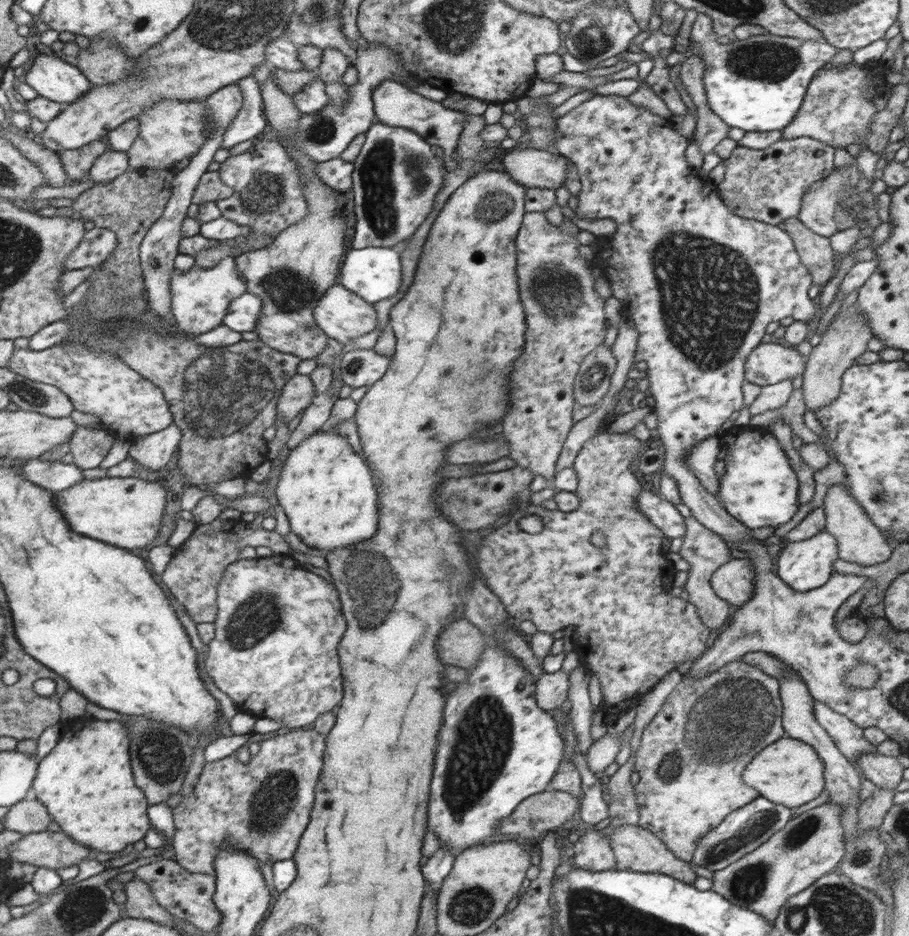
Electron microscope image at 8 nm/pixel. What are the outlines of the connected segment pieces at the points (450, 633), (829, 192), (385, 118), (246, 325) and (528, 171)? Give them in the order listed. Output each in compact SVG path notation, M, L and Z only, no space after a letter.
M455 620L443 630L443 638L439 638L439 658L445 664L467 670L478 663L487 644L478 627L467 620Z
M857 164L833 168L827 177L806 190L798 210L798 219L810 232L821 237L829 238L840 233L844 226L837 219L839 194L845 185L853 187L858 181Z
M382 80L373 90L372 98L374 100L375 122L385 123L391 127L402 127L421 135L427 143L440 150L444 166L447 166L447 172L456 170L458 162L455 162L451 155L454 153L461 130L463 130L463 124L465 124L464 112L449 110L446 102L432 102L432 100L423 98L423 96L412 92L407 84L400 81Z
M247 292L231 303L224 324L240 333L255 331L263 307L260 296Z
M537 148L513 149L503 155L501 171L526 188L557 190L565 181L567 160Z

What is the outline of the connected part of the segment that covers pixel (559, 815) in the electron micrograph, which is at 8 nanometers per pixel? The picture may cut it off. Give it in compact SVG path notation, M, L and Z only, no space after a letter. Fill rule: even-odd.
M548 789L541 794L532 794L517 806L514 814L501 820L498 826L498 832L509 834L509 836L521 836L523 839L535 838L543 832L555 832L562 828L567 822L575 820L581 796L573 796L568 792Z

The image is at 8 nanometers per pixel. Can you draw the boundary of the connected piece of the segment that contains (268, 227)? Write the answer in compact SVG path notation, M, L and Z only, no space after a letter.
M278 140L257 142L251 150L222 162L218 172L223 182L234 188L229 198L217 201L222 216L241 226L252 226L255 238L266 234L274 241L287 227L310 213L310 203L304 194L303 171Z

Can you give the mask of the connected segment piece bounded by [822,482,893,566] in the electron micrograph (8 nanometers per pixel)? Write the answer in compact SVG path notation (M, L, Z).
M843 483L829 486L823 499L822 509L826 517L825 529L837 539L838 555L841 560L869 566L879 565L890 557L893 546L882 537L881 531L870 521L866 511L859 506Z

